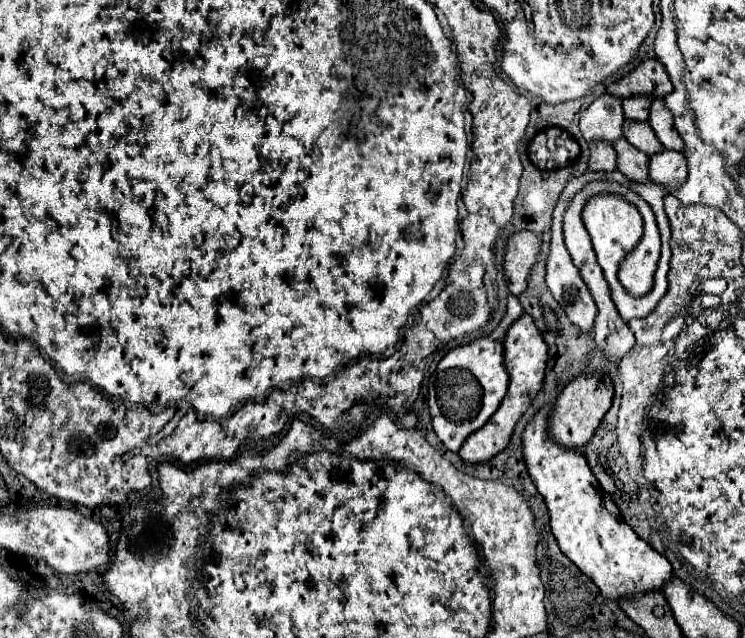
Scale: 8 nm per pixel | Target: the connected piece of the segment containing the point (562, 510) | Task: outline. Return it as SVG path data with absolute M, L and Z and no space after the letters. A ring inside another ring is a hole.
M550 406L540 408L526 424L522 434L522 454L530 478L550 510L550 526L560 550L586 576L590 576L600 592L610 600L638 592L662 590L672 576L670 562L652 550L648 542L638 538L638 534L624 522L612 496L602 490L592 474L582 450L564 448L552 440L548 432L550 410Z

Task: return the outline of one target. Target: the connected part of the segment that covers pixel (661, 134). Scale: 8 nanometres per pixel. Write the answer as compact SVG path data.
M654 100L650 106L650 116L648 116L650 126L654 128L658 140L662 142L664 148L670 150L682 150L684 142L678 136L674 122L672 122L672 112L664 106L664 100Z

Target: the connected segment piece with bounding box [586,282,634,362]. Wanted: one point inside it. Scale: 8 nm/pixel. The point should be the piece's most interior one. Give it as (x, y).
(612, 335)

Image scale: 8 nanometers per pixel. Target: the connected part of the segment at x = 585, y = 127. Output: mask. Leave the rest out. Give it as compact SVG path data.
M602 94L580 116L580 130L588 142L592 140L614 142L624 136L622 122L624 122L622 100L610 94Z

